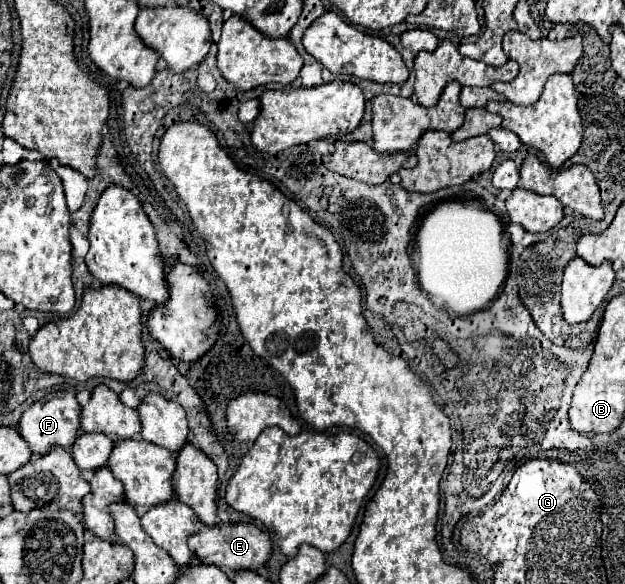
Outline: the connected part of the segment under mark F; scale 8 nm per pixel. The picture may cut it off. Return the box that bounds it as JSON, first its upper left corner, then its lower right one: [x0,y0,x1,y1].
[18,392,82,454]

